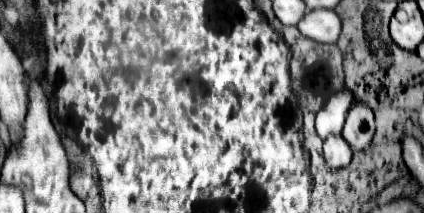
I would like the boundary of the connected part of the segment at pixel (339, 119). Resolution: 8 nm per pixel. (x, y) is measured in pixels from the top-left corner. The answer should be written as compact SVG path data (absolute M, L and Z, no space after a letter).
M344 88L340 94L336 92L316 114L316 132L324 140L332 134L340 134L348 116L348 110L352 108L352 94Z

